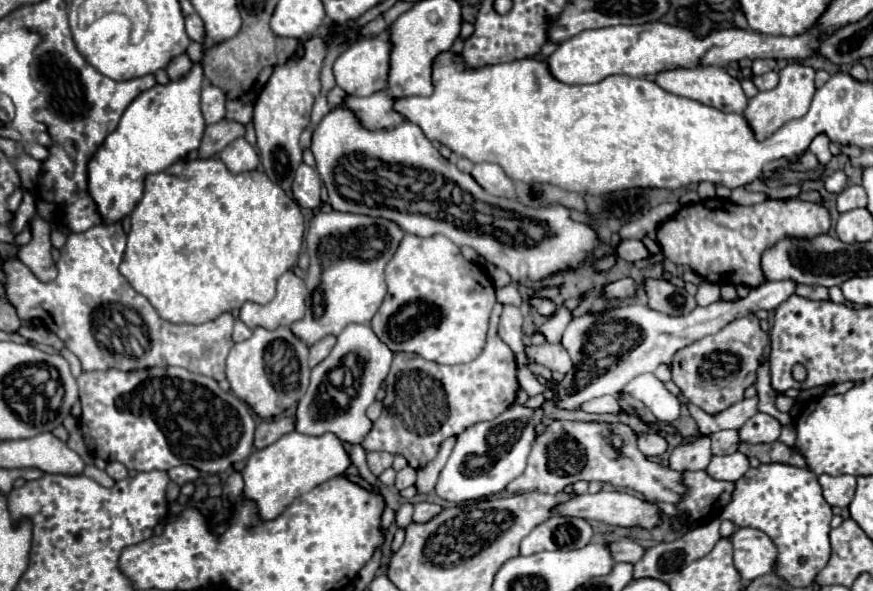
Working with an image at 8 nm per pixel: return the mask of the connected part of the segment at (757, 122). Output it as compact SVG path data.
M802 63L786 65L780 71L778 87L774 87L772 91L762 91L756 97L752 97L748 109L744 111L744 117L748 119L748 125L752 127L756 139L766 139L774 131L778 131L784 123L788 123L788 119L798 119L800 115L806 115L814 93L816 93L814 69L808 65L802 65Z

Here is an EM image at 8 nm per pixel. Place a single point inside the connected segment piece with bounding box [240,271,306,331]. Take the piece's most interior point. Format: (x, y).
(288, 306)

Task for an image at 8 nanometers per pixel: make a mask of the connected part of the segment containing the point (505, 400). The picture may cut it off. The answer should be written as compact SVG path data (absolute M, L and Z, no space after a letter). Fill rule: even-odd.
M496 303L490 315L490 329L484 351L466 365L440 365L422 359L416 353L396 353L390 373L386 377L384 411L374 421L372 431L366 435L362 447L366 451L388 451L402 455L410 467L422 469L432 461L440 443L452 435L460 435L466 427L490 421L506 411L516 397L518 379L512 349L498 337L498 317L502 305ZM438 393L446 395L448 417L438 427Z

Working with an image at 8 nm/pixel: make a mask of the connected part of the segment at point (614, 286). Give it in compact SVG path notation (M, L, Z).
M624 277L614 283L608 283L604 287L604 297L606 299L628 299L628 297L634 297L636 291L638 291L638 283L632 277Z

